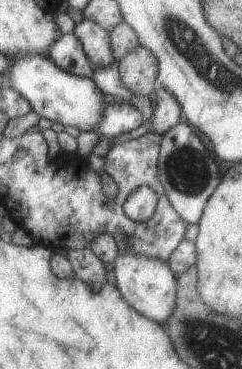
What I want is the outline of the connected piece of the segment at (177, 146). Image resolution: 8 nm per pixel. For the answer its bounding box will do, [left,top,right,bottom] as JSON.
[157,123,222,224]

